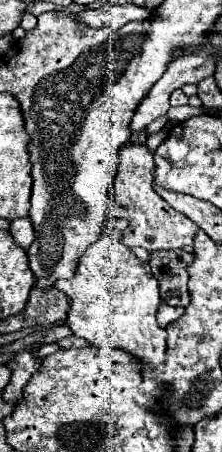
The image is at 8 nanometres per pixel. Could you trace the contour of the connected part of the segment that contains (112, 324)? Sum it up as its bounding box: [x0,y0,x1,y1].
[55,219,169,411]

